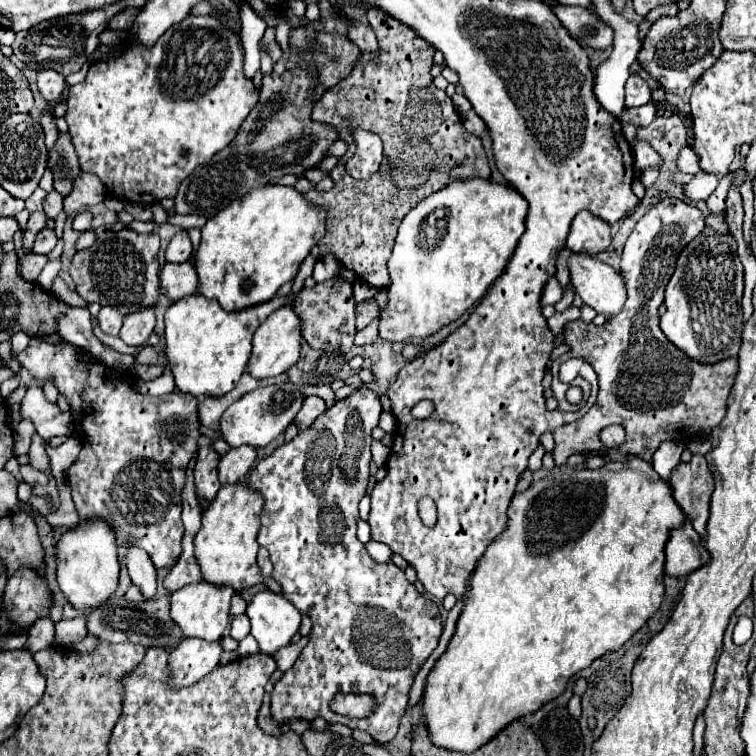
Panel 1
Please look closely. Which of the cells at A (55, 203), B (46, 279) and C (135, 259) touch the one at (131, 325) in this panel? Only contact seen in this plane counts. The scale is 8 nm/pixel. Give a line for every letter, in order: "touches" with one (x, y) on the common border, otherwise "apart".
A: apart
B: apart
C: touches (139, 309)

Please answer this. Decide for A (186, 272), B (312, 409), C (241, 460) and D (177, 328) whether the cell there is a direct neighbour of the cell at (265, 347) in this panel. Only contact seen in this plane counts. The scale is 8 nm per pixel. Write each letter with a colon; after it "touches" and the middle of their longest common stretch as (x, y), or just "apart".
A: apart
B: apart
C: apart
D: touches (257, 328)

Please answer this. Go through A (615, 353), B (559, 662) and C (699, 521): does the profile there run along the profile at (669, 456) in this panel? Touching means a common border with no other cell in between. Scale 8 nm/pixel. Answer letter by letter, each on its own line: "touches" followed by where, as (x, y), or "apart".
A: touches (662, 443)
B: touches (657, 472)
C: touches (673, 469)

